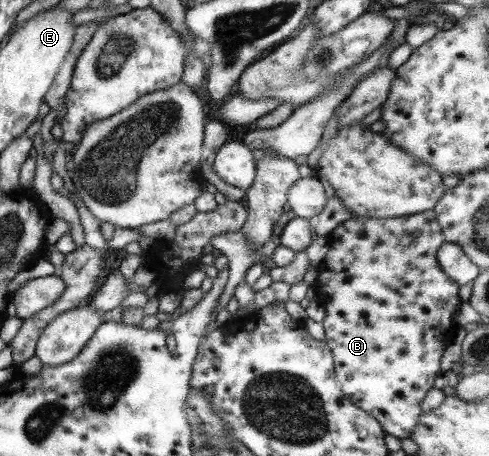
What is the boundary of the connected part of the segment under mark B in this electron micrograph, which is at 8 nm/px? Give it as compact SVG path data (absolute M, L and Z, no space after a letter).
M426 210L425 212L399 218L349 218L341 224L337 224L327 235L327 240L329 250L325 253L322 264L318 267L318 277L313 288L316 292L314 297L316 302L320 303L325 310L321 323L324 328L325 344L332 354L334 379L342 395L351 404L370 414L379 423L384 433L391 434L391 436L398 439L409 438L421 413L419 403L425 393L433 387L433 379L441 373L439 371L439 358L441 358L441 353L446 346L451 344L450 340L455 336L457 326L453 323L451 316L458 310L461 303L457 296L459 286L451 282L437 265L436 252L443 242L443 237L435 213L433 210Z

